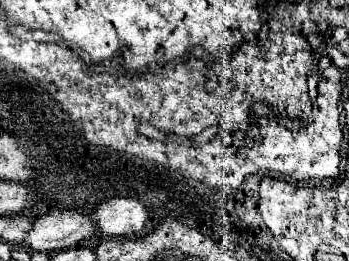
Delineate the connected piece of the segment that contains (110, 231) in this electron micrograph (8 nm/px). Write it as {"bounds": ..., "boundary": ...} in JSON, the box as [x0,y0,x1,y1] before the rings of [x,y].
{"bounds":[95,197,151,237],"boundary":[[[115,197],[101,203],[95,209],[97,229],[107,237],[133,237],[133,233],[145,233],[151,221],[151,209],[139,199]]]}

